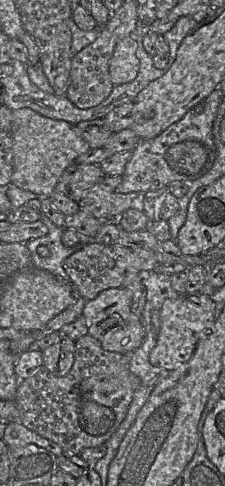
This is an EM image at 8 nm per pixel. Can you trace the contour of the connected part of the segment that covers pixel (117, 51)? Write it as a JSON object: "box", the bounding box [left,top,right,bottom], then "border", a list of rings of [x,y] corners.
{"box":[109,35,139,85],"border":[[[131,35],[121,39],[115,46],[109,62],[109,75],[114,85],[134,80],[139,71],[138,44]]]}

